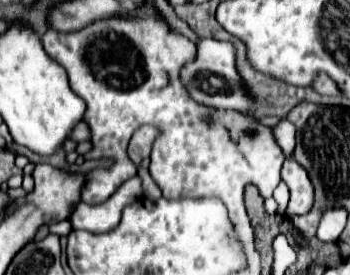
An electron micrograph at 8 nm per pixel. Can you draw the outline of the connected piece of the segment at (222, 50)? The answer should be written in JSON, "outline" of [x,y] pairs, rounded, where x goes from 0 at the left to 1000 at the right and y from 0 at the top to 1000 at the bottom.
{"outline":[[[574,142],[563,156],[563,215],[557,229],[540,229],[523,251],[523,302],[534,331],[546,331],[546,353],[591,389],[637,389],[637,396],[677,396],[689,411],[706,411],[717,396],[734,396],[740,375],[711,338],[694,280],[683,273],[671,244],[671,200],[677,178],[654,149],[620,149],[620,142]]]}

